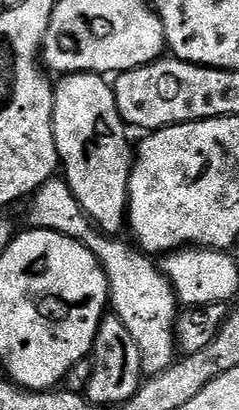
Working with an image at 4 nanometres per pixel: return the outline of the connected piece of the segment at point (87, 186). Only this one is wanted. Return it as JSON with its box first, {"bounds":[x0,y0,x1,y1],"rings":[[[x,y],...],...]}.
{"bounds":[54,74,135,236],"rings":[[[67,74],[65,76],[59,77],[57,79],[58,82],[56,82],[56,85],[54,86],[54,143],[56,144],[56,148],[58,149],[58,161],[61,163],[61,165],[64,167],[66,166],[66,171],[64,171],[64,177],[66,179],[66,182],[69,184],[69,186],[72,188],[72,192],[76,196],[76,200],[80,200],[80,204],[84,208],[84,212],[88,217],[92,219],[95,226],[98,227],[99,230],[102,230],[105,232],[105,234],[109,234],[111,236],[118,236],[121,235],[121,230],[124,230],[124,227],[127,225],[128,222],[128,207],[130,205],[130,173],[134,171],[134,156],[135,151],[132,149],[132,142],[130,146],[130,138],[126,133],[128,133],[128,127],[126,125],[126,121],[122,119],[120,116],[120,108],[116,108],[116,96],[114,95],[114,88],[113,85],[103,75],[100,74]]]}

